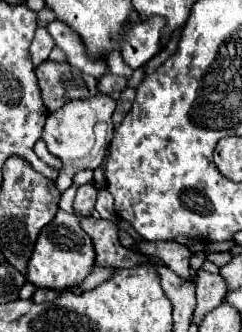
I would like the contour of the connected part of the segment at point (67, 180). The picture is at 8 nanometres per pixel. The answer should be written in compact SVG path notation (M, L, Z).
M96 94L94 98L68 102L60 110L48 114L44 130L42 130L42 140L46 142L50 154L58 156L64 162L64 168L56 180L56 187L61 194L72 185L76 172L94 170L102 164L104 152L112 138L112 120L110 118L112 118L114 108L116 108L116 102L112 100L112 96Z

